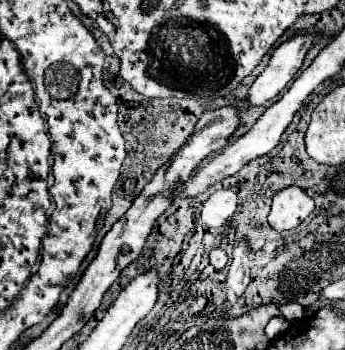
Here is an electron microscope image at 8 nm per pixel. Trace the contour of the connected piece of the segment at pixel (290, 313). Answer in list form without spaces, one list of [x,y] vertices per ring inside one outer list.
[[[286,303],[280,307],[280,313],[288,319],[288,321],[298,321],[304,317],[304,307],[298,303]]]

